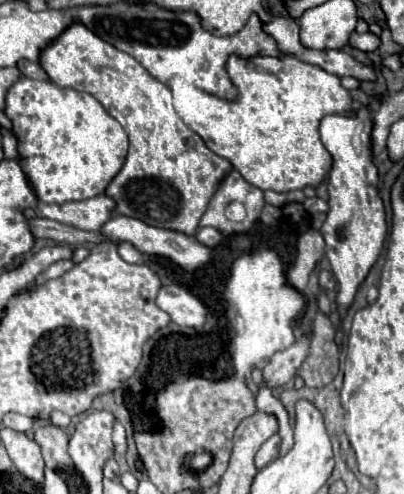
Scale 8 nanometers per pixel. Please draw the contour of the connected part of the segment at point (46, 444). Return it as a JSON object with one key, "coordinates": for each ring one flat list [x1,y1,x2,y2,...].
{"coordinates":[[53,424,41,426,35,430,35,442,41,446,45,464,53,470,57,468,69,470,73,466,73,462,69,462,69,456,67,456,67,440,69,436]]}

